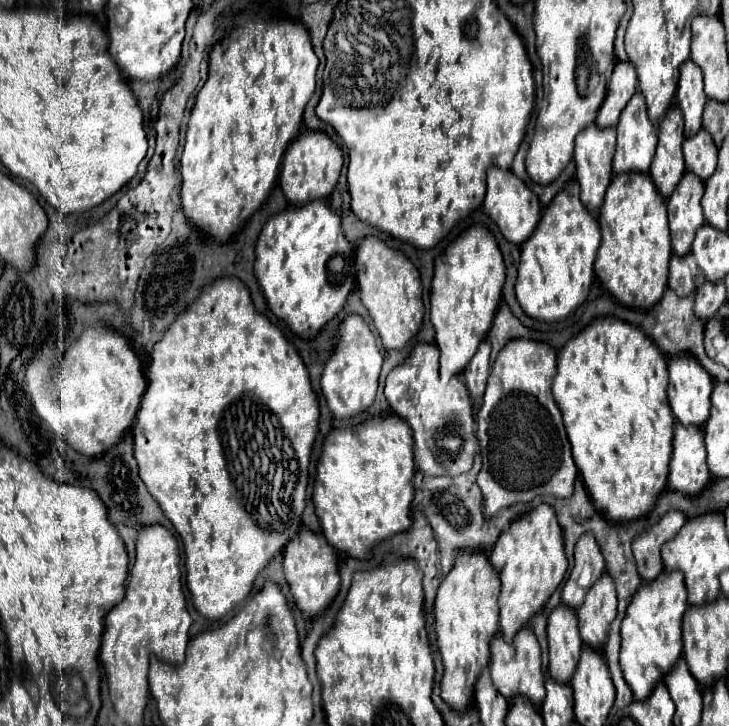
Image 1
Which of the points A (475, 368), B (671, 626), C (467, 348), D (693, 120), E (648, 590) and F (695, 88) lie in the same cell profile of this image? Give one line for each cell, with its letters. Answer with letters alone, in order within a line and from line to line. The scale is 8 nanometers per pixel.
A
B E
C
D F

